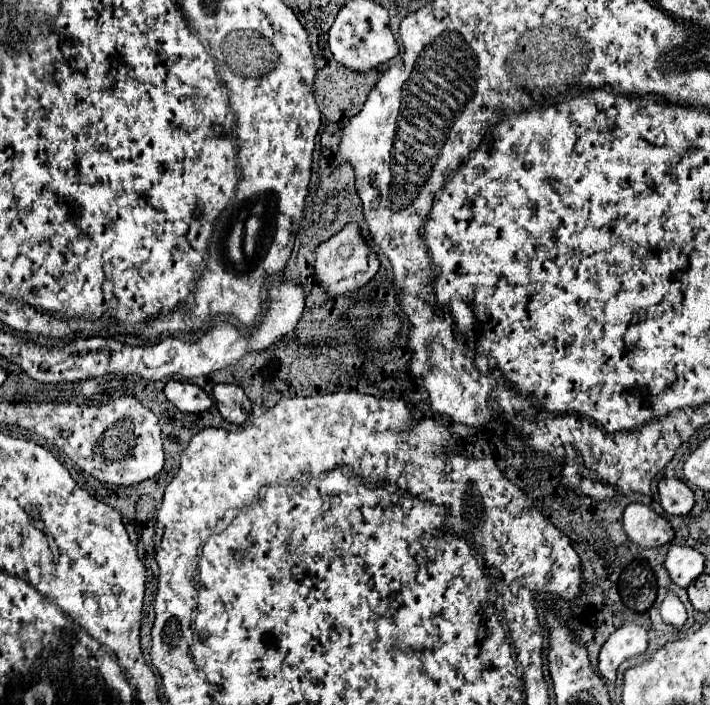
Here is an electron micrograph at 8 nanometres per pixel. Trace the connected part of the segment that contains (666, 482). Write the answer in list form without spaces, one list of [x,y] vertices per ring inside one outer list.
[[[662,479],[660,485],[660,499],[662,499],[662,509],[668,515],[688,515],[694,507],[694,493],[688,485],[684,485],[678,479]]]

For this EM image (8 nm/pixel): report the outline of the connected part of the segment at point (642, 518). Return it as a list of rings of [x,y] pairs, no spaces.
[[[632,503],[624,511],[624,533],[628,541],[638,547],[662,547],[674,539],[670,523],[652,507]]]

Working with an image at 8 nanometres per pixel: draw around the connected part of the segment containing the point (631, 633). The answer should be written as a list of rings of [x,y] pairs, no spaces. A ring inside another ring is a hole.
[[[626,623],[616,629],[600,651],[598,671],[608,681],[616,681],[616,669],[630,657],[638,657],[648,649],[648,635],[642,627],[634,623]]]

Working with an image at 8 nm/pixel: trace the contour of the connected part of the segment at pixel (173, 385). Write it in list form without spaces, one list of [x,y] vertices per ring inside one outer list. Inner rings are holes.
[[[168,381],[164,395],[182,413],[202,413],[212,407],[212,399],[198,385],[186,381]]]

